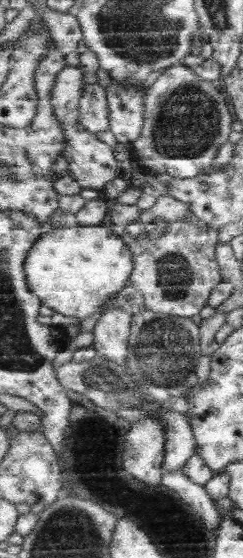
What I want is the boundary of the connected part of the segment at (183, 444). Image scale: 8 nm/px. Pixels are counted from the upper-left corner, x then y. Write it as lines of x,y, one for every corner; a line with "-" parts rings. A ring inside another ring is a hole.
166,410
161,417
167,431
164,471
182,470
198,449
195,432
179,411

